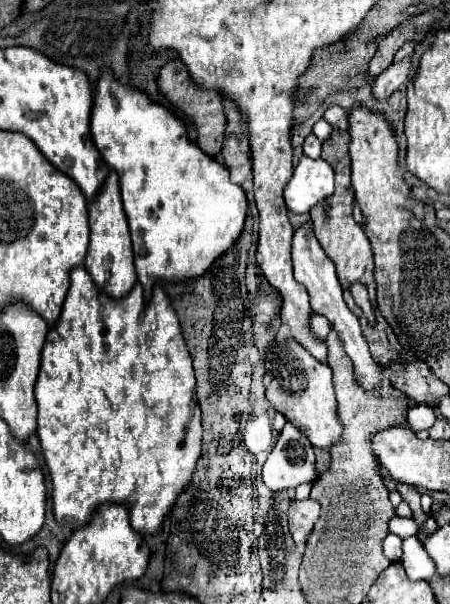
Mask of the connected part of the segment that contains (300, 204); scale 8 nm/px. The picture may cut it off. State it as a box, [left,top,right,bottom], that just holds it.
[284,156,334,214]

